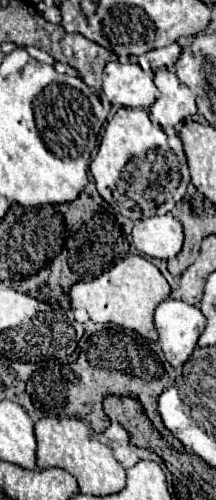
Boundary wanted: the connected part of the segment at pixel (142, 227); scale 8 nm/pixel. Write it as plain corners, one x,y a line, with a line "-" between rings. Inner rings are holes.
173,214
153,216
135,224
133,242
141,254
167,260
181,252
183,226

